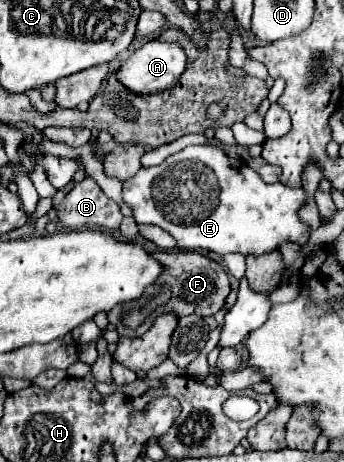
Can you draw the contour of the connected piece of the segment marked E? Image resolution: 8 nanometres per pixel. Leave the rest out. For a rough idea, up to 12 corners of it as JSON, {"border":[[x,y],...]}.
{"border":[[215,146],[123,182],[181,250],[305,248],[303,188]]}

